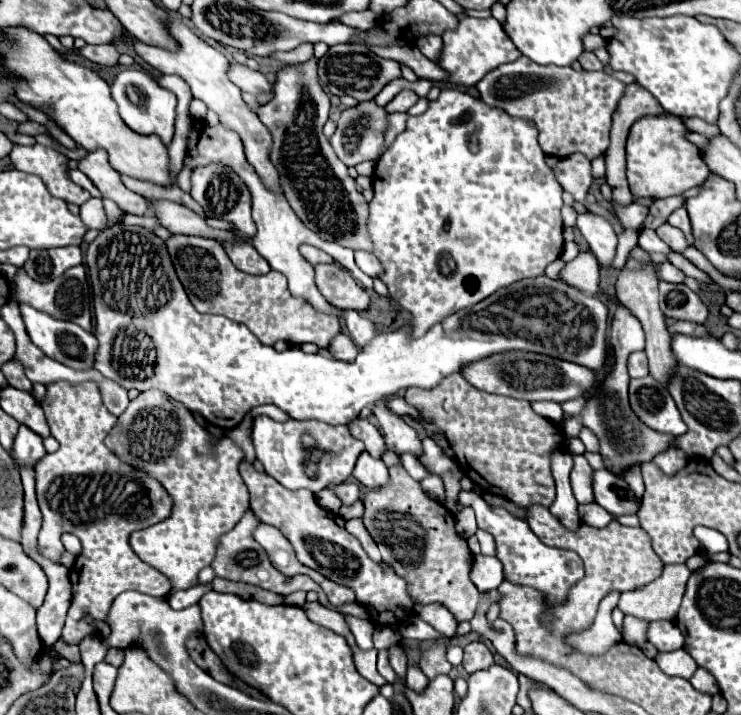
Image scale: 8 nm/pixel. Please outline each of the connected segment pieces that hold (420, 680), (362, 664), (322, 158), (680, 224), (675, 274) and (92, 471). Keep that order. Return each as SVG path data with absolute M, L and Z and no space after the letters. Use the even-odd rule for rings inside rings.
M410 666L406 674L406 686L414 688L414 692L424 692L424 688L428 686L428 678L422 674L418 666Z
M340 632L340 634L344 634L346 640L350 642L350 646L354 648L354 662L356 662L358 672L360 672L364 678L368 678L372 684L384 686L384 678L382 678L380 672L376 670L376 654L378 654L378 650L372 648L370 652L362 652L362 650L356 646L356 642L354 642L352 632Z
M310 58L278 70L274 98L258 110L258 116L274 138L270 158L280 170L280 184L298 218L322 240L336 242L352 250L372 252L372 240L368 236L370 204L362 192L358 192L346 164L336 156L328 138L322 134L328 110L330 100L320 86L316 58Z
M680 206L678 210L674 210L668 216L668 222L680 230L684 230L684 234L688 236L688 240L692 240L692 234L690 234L690 220L688 220L688 214L686 214L686 208Z
M670 262L660 264L658 274L660 274L660 278L666 280L666 282L684 282L684 280L686 280L686 274L684 274L682 270L678 270L676 266L672 266Z
M54 382L48 386L48 396L40 402L40 406L44 408L52 436L60 442L60 448L52 454L44 454L44 458L32 468L38 504L44 516L36 550L44 558L62 556L62 532L72 532L82 542L82 552L86 556L78 554L72 566L70 580L74 598L62 630L62 638L68 644L78 644L88 632L96 630L84 622L84 614L88 612L92 618L104 620L112 600L120 592L138 590L150 596L168 594L170 580L150 564L138 560L136 552L132 552L132 546L128 544L128 536L134 530L148 528L168 518L172 500L152 476L124 464L106 448L104 438L114 428L116 416L110 414L102 404L96 382ZM104 550L108 550L108 556L104 556ZM110 550L114 550L118 556L110 556ZM98 574L102 574L102 578L90 578Z

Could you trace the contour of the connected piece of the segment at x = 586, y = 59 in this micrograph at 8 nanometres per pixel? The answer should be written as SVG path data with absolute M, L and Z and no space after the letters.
M582 52L578 62L582 64L584 70L602 70L602 62L594 56L594 52Z

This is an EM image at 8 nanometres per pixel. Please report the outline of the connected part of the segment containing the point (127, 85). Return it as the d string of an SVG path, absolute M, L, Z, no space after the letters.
M124 70L112 82L112 98L118 104L120 118L138 134L158 134L164 144L170 144L174 136L174 118L176 118L176 96L162 88L148 72L144 70Z

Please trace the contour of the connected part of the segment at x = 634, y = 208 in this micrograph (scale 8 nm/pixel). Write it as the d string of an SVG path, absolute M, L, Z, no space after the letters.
M610 200L610 204L612 204L614 212L622 212L622 216L618 216L618 220L622 222L624 228L630 228L630 230L640 228L644 218L646 218L646 214L648 214L648 208L636 204L636 202L632 202L628 206L620 206L620 204L614 204L614 200Z

